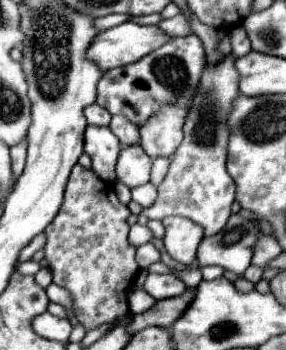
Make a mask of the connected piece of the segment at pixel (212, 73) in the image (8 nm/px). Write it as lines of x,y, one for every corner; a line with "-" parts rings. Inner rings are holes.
228,55
216,67
206,67
192,103
192,111
184,123
184,141
174,153
168,175
158,187
156,203
144,209
140,215
158,221
168,215
180,215
202,225
206,235
220,233
220,229
226,225
230,217
230,205
236,195
236,185
226,171
226,147
228,147
226,119
232,109
230,103
236,97
238,97
238,71
234,69
234,57

